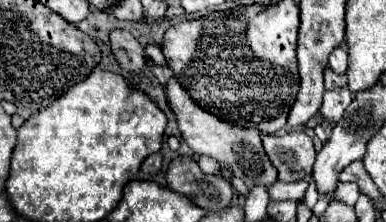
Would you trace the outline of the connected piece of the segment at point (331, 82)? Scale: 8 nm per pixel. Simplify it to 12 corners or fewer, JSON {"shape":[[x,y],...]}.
{"shape":[[330,68],[324,72],[326,88],[346,84],[346,74],[336,74]]}

